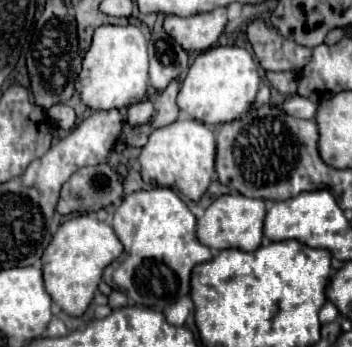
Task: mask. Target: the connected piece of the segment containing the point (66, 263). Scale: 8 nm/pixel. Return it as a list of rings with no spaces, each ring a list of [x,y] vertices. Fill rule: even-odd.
[[[76,216],[66,220],[52,242],[48,244],[42,264],[44,264],[44,286],[52,300],[70,316],[82,316],[98,290],[98,282],[108,264],[112,264],[122,254],[122,242],[114,234],[112,226],[100,222],[94,216]]]

